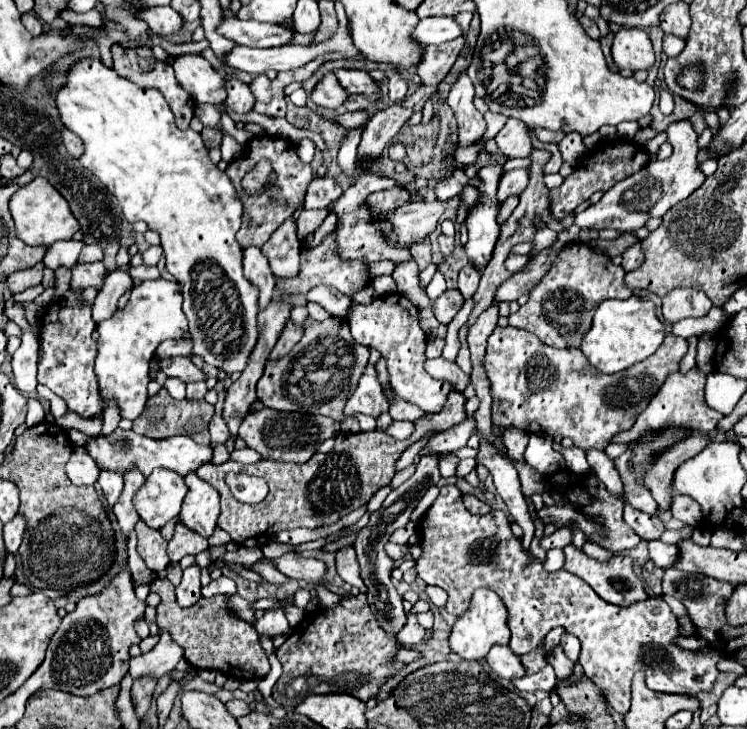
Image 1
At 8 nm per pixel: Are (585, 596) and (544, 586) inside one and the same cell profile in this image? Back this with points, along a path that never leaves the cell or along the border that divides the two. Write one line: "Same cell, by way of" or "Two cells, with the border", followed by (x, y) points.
Same cell, by way of (566, 587)

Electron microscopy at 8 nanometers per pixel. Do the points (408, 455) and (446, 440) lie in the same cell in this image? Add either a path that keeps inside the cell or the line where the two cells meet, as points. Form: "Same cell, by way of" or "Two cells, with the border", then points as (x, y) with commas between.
Two cells, with the border (420, 455), (421, 450), (427, 445), (431, 437), (434, 437), (439, 432)

